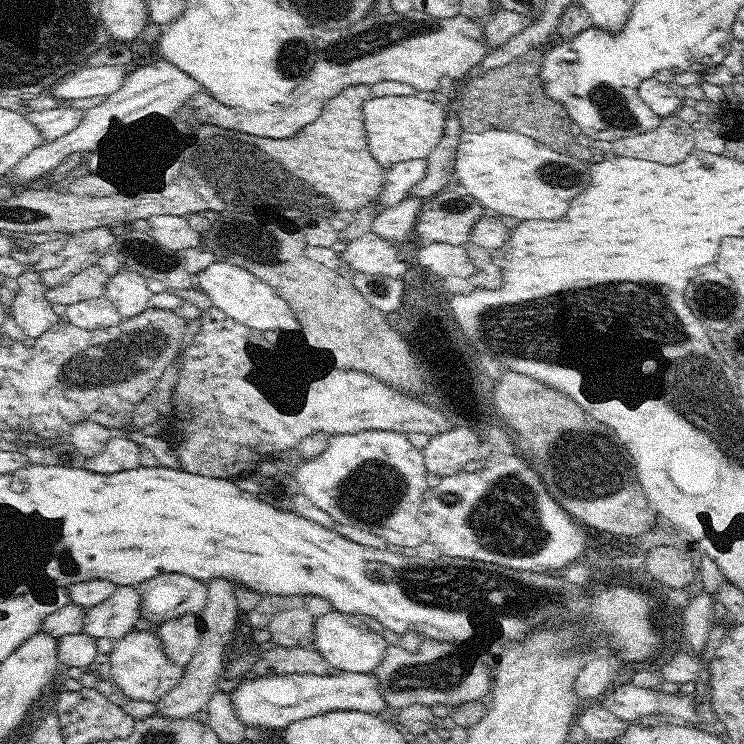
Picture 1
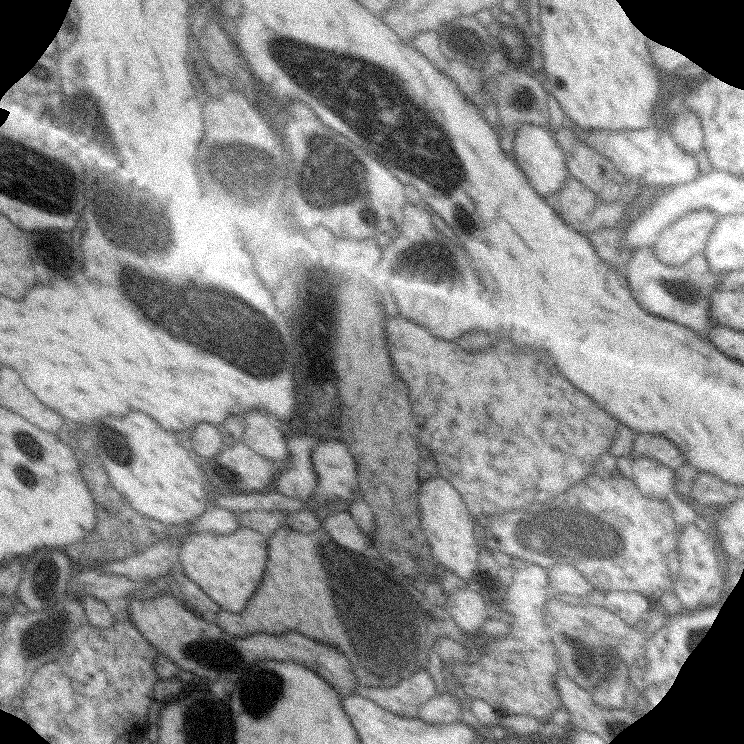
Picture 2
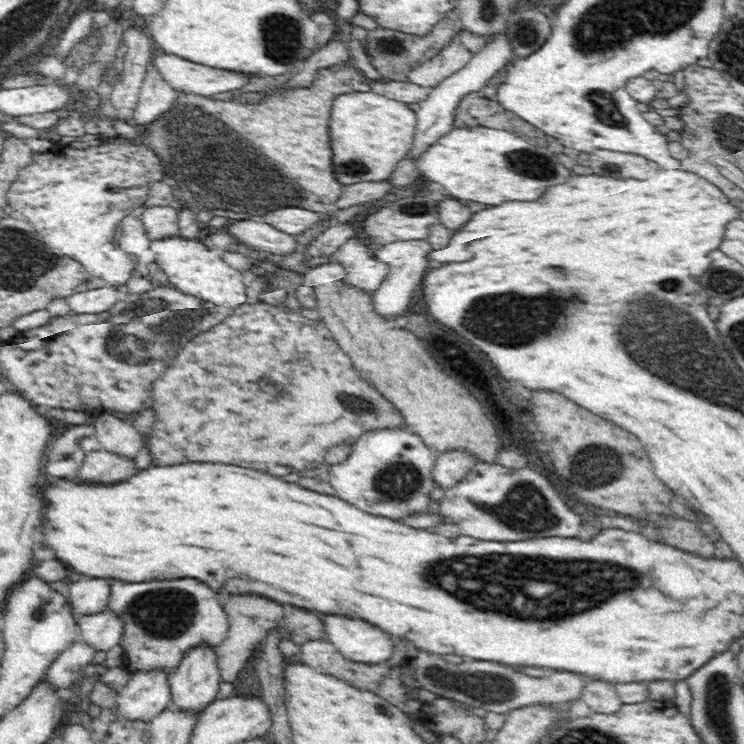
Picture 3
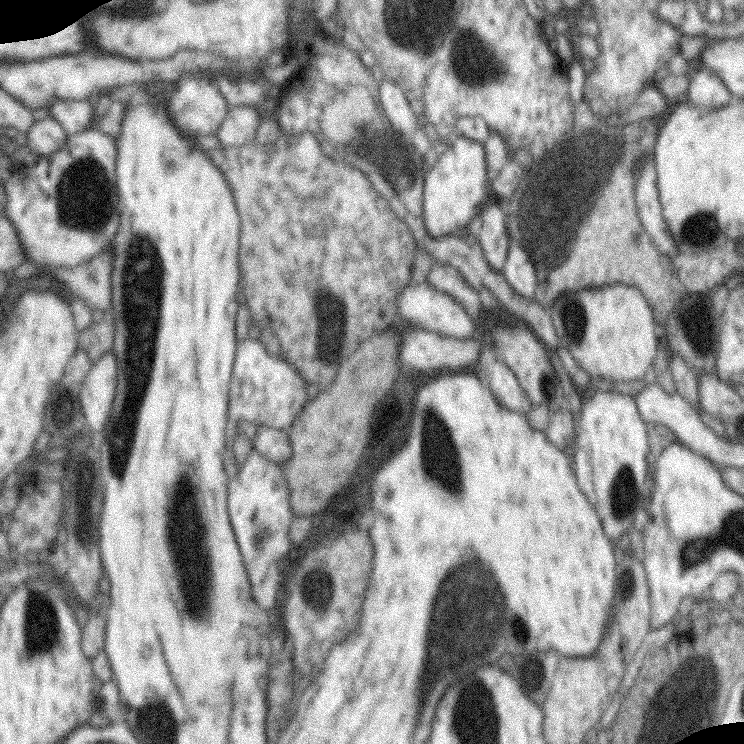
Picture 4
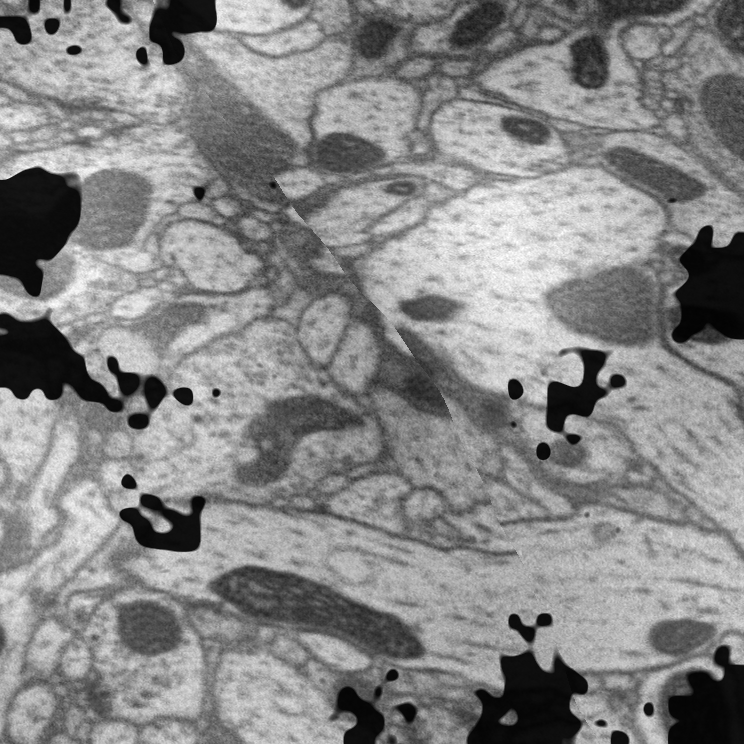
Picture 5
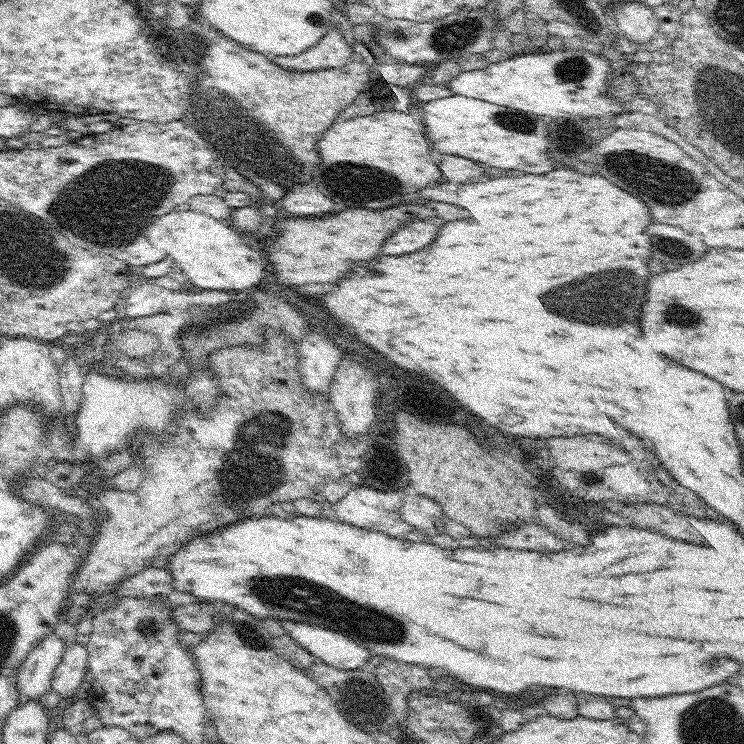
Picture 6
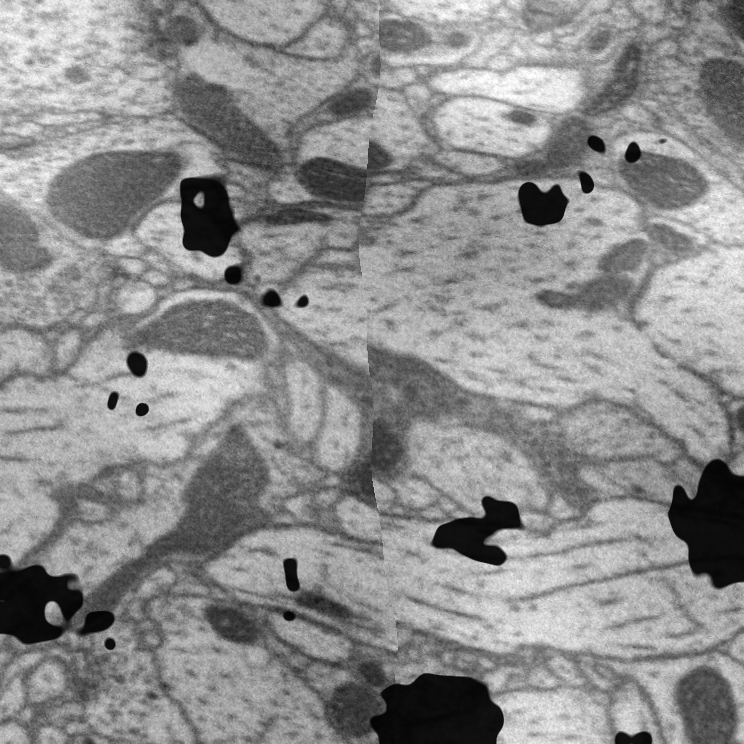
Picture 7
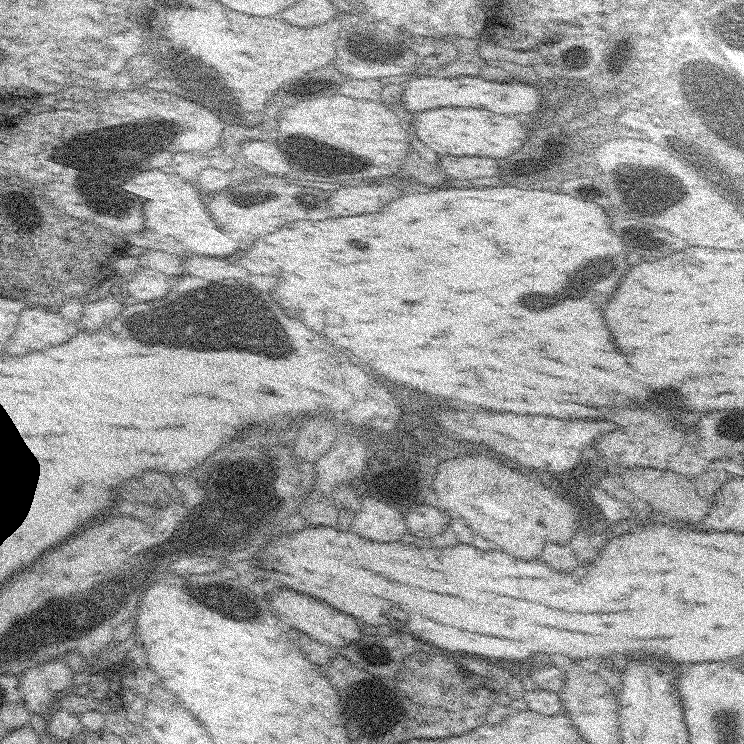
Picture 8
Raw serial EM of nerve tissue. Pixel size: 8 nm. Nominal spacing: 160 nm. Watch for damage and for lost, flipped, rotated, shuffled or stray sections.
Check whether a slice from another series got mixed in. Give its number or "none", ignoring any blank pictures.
none

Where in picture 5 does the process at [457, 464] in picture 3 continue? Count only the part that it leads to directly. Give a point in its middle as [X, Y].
[424, 504]

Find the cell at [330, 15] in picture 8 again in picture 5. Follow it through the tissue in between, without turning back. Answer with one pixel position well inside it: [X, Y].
[309, 35]

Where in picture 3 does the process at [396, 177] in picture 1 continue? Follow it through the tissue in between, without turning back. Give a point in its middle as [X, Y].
[436, 116]

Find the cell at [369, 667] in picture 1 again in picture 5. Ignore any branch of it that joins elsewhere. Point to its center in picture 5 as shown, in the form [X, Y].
[342, 657]

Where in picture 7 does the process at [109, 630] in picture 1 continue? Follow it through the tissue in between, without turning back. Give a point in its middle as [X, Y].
[47, 681]

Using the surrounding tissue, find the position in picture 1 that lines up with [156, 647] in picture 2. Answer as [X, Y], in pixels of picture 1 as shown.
[408, 22]

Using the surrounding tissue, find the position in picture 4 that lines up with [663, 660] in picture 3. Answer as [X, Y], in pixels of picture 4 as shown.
[143, 699]

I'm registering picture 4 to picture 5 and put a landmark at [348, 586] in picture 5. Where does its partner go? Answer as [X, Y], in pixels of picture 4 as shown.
[169, 382]

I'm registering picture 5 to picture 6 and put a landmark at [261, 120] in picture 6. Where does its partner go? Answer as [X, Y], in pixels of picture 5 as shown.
[241, 91]

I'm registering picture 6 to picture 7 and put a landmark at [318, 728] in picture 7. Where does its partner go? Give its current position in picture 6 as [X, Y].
[329, 728]

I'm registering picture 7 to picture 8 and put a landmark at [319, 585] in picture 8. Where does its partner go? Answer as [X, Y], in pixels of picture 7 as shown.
[304, 593]

